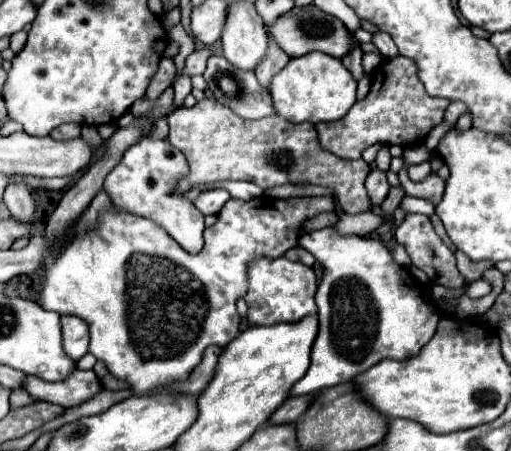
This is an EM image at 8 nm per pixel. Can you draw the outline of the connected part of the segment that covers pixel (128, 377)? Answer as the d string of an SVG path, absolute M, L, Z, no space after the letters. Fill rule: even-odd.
M293 197L293 199L229 199L217 215L217 223L205 229L203 251L191 255L183 251L159 225L149 219L107 211L99 219L99 227L81 231L71 239L55 265L45 271L45 283L37 293L41 307L59 315L77 315L87 321L91 331L89 353L101 359L107 369L133 385L133 391L143 395L151 389L185 379L201 361L209 345L225 347L239 333L239 313L235 301L247 291L247 263L259 257L281 257L297 245L301 225L321 211L333 211L333 197Z

